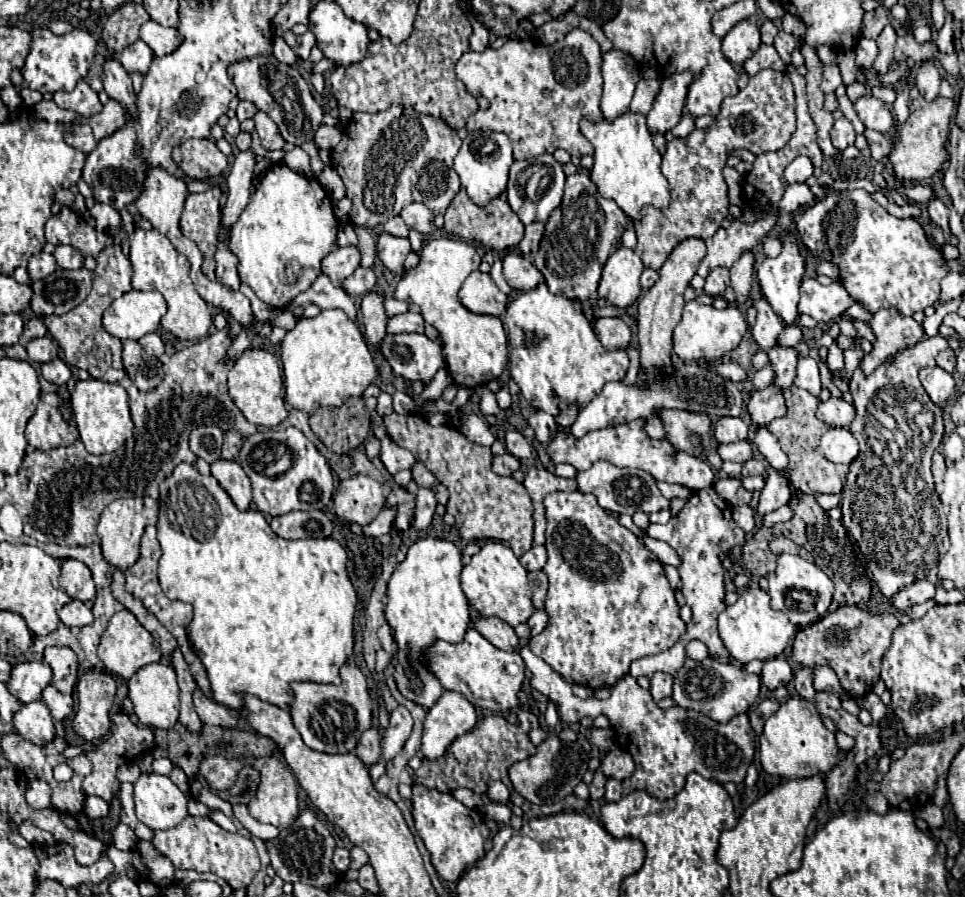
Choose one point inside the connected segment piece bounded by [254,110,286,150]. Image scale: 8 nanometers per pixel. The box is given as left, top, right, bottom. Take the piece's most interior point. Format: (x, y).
(268, 131)

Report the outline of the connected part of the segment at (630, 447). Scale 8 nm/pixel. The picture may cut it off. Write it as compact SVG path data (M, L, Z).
M634 420L630 424L620 424L612 428L602 428L586 434L584 438L574 438L570 432L558 432L548 444L548 456L554 464L572 464L578 472L588 470L596 460L612 462L614 466L628 466L628 468L642 468L652 474L656 480L672 482L688 486L690 490L702 490L712 486L714 474L712 468L686 452L676 452L672 444L666 440L652 440L644 430L644 420Z

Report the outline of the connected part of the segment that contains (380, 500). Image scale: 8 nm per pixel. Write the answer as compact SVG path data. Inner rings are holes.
M366 474L352 476L338 484L334 494L334 510L342 520L360 526L370 524L384 506L384 486Z

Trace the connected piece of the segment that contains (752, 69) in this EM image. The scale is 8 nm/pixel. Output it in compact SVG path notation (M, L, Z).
M762 44L762 46L754 52L754 56L744 62L744 72L746 72L748 76L754 76L756 72L760 72L760 70L764 70L764 68L772 68L772 70L784 70L784 68L786 68L786 64L778 58L778 52L776 52L774 46Z

